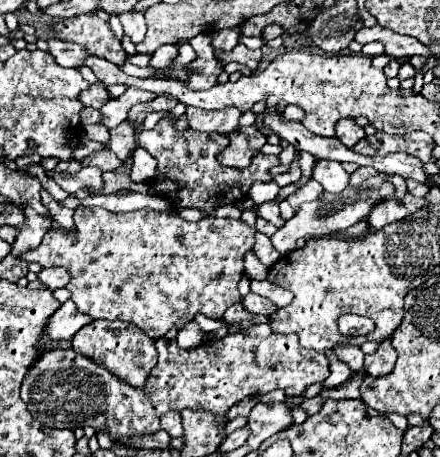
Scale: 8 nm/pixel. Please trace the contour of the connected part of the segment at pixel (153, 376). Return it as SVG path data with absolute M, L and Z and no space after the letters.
M271 333L267 339L259 339L251 335L227 335L225 339L213 339L193 349L181 349L175 339L159 337L157 351L159 351L159 365L155 365L151 373L147 375L143 389L129 387L125 381L119 381L119 377L113 377L111 371L103 369L101 365L95 365L95 361L91 361L89 357L83 357L81 353L75 353L73 349L47 351L29 369L21 385L21 399L27 405L37 409L37 417L39 417L39 411L45 411L47 419L51 419L49 405L63 405L63 427L69 427L69 429L87 427L87 425L91 425L93 429L109 427L111 437L119 441L121 437L127 437L127 435L157 433L161 429L159 417L169 409L183 411L185 405L193 405L189 409L203 409L203 411L213 411L215 415L225 415L235 403L243 401L245 397L269 393L275 389L283 389L287 395L301 395L309 385L321 383L329 377L327 357L313 349L301 347L295 335Z

